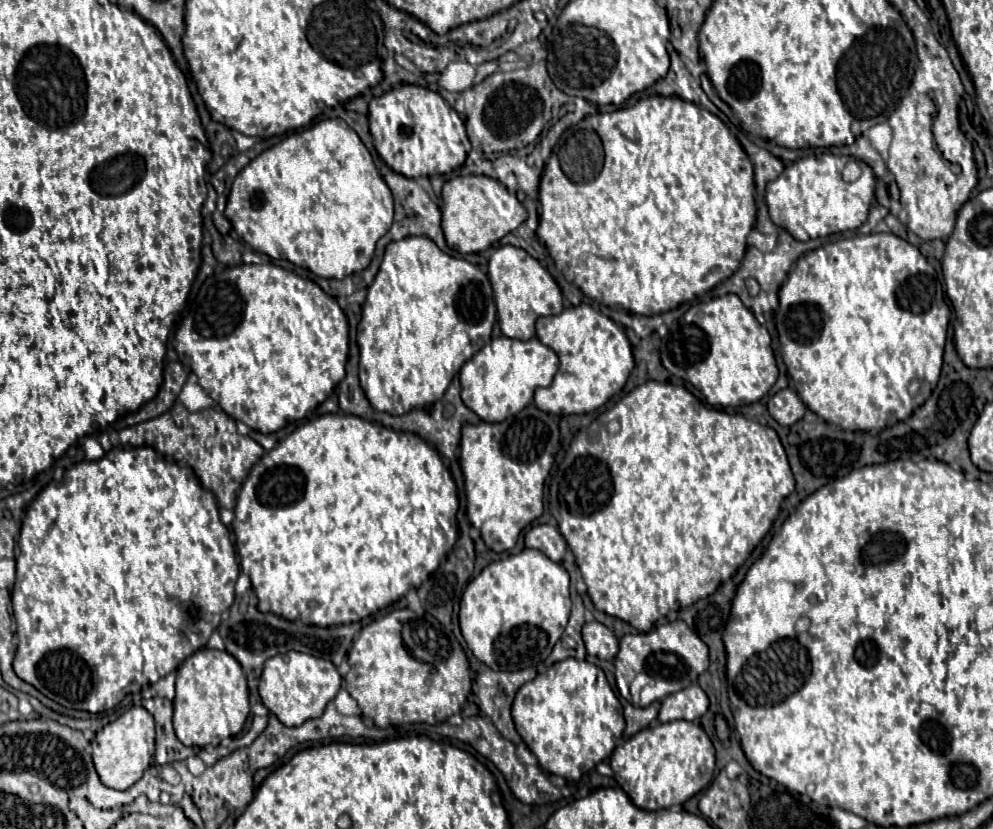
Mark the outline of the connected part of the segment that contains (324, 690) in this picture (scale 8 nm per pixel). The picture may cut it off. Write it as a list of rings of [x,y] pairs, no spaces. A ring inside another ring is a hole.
[[[288,651],[264,663],[258,691],[262,703],[268,707],[270,713],[274,713],[286,727],[298,727],[308,719],[320,717],[324,713],[326,703],[336,697],[340,687],[342,687],[342,677],[328,659],[312,657],[300,651]]]

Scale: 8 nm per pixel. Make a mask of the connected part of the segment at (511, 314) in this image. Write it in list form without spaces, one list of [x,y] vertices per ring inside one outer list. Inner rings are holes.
[[[500,245],[488,263],[488,277],[494,289],[494,303],[500,307],[498,323],[506,337],[510,339],[530,339],[534,337],[534,323],[542,315],[558,315],[564,309],[562,291],[552,279],[552,275],[524,249],[514,245]]]

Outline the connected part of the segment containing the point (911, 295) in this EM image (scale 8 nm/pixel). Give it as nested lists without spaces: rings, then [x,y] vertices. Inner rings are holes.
[[[875,203],[870,211],[867,221],[857,230],[858,237],[850,237],[850,239],[840,239],[836,243],[828,243],[816,251],[810,251],[806,255],[802,255],[792,271],[788,273],[788,279],[784,281],[784,285],[780,287],[780,305],[778,305],[778,313],[776,313],[776,329],[778,329],[778,337],[780,337],[780,349],[782,349],[782,359],[788,367],[788,375],[794,381],[794,389],[800,395],[800,399],[808,405],[808,409],[812,409],[818,417],[822,417],[824,421],[838,425],[842,429],[848,431],[866,431],[876,435],[878,431],[882,431],[886,425],[890,425],[890,421],[896,417],[898,421],[908,419],[908,415],[912,415],[912,411],[916,407],[920,407],[928,395],[934,391],[938,377],[940,377],[940,369],[943,365],[943,354],[948,329],[948,317],[950,317],[950,307],[944,299],[944,291],[942,285],[936,279],[936,271],[934,267],[922,257],[922,253],[910,245],[908,241],[896,237],[894,233],[872,233],[876,225],[883,220],[889,213],[889,210]],[[910,381],[920,383],[918,391],[912,393],[910,397]]]

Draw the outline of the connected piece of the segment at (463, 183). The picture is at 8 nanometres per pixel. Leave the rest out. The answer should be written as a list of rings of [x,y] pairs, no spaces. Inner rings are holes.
[[[486,175],[454,177],[442,187],[442,231],[450,249],[480,253],[500,241],[506,233],[518,229],[526,221],[526,209],[508,193],[508,189]]]

